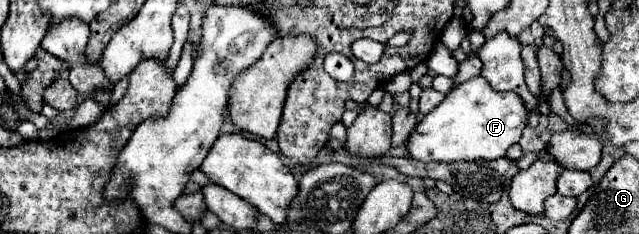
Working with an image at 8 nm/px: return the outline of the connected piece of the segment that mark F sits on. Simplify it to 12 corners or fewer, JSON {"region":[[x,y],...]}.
{"region":[[478,75],[416,125],[420,161],[498,159],[528,109]]}

